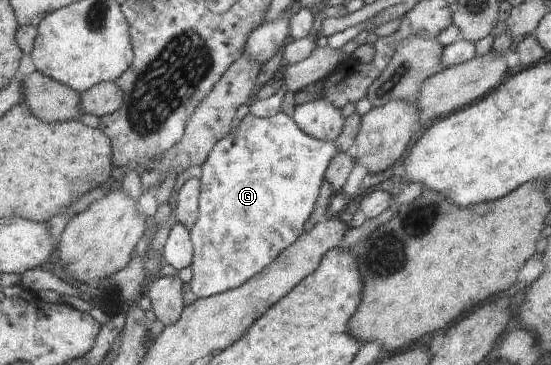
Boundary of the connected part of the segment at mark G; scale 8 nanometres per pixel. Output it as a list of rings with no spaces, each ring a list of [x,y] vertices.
[[[279,111],[269,118],[259,118],[253,114],[240,115],[239,125],[233,133],[229,134],[227,138],[217,142],[212,153],[209,154],[208,161],[202,166],[202,190],[200,194],[200,212],[197,224],[191,230],[191,238],[194,244],[194,261],[191,266],[193,278],[189,282],[192,292],[197,296],[197,299],[209,298],[228,290],[233,290],[243,286],[245,282],[251,280],[265,268],[276,260],[280,253],[283,253],[289,245],[299,240],[303,236],[304,226],[307,224],[307,218],[311,216],[311,210],[315,208],[316,198],[319,196],[319,186],[323,182],[323,172],[325,172],[329,159],[337,153],[337,148],[333,141],[321,142],[312,135],[305,134],[296,122],[291,120],[291,117]]]

